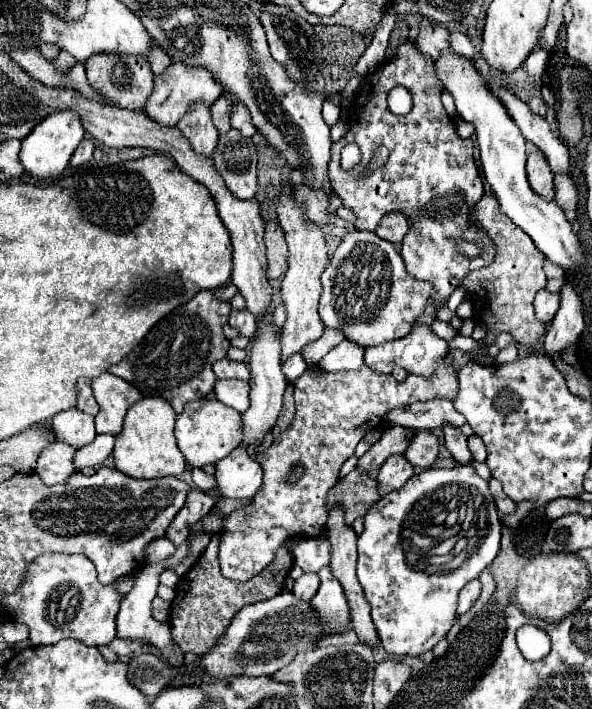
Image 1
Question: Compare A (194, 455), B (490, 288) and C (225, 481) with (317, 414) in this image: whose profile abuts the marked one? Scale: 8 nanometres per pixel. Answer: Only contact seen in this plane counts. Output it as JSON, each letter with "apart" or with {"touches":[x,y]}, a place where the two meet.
{"A":"apart","B":"apart","C":{"touches":[262,476]}}

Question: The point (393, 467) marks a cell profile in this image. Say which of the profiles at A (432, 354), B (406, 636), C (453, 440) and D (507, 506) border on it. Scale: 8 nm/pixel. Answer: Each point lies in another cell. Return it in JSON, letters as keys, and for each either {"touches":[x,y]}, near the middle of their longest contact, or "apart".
{"A":"apart","B":{"touches":[400,488]},"C":"apart","D":"apart"}

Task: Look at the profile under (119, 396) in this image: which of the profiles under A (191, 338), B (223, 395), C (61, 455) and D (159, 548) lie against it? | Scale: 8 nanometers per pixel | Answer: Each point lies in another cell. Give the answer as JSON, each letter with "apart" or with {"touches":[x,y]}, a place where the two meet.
{"A":{"touches":[126,381]},"B":"apart","C":"apart","D":"apart"}

